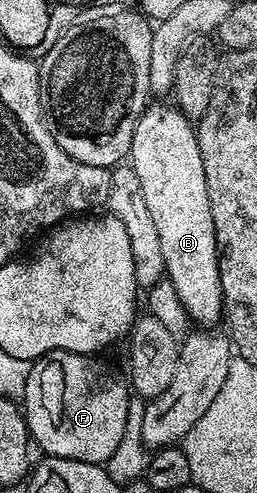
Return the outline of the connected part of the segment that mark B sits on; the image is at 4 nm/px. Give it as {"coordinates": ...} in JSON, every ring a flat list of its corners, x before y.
{"coordinates":[[148,105,142,116,139,118,137,128,133,132,131,141,131,152,129,164,137,172,137,180,141,180,141,192,145,192,145,204,149,204,149,213,153,215,153,224,157,227,157,232,161,236,161,253,165,256,166,281,177,288,177,296,181,296,181,304,185,304,185,312,191,317,192,323,199,328,211,328,215,321,222,319,225,314,223,304,223,289,221,288,221,276,219,275,219,245,215,239,215,229,213,228,213,212,209,204,209,188,205,184,205,168,201,164,201,152,199,151,199,139,196,127,182,114,174,105,155,106]]}

